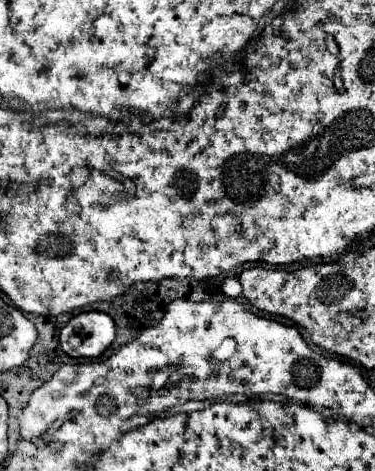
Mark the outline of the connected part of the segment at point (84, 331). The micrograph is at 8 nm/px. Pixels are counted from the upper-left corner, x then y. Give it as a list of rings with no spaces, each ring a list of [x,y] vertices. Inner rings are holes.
[[[89,311],[73,317],[59,333],[61,349],[69,357],[99,357],[115,339],[115,323],[103,311]],[[79,335],[83,339],[79,349],[71,349],[67,339]]]

